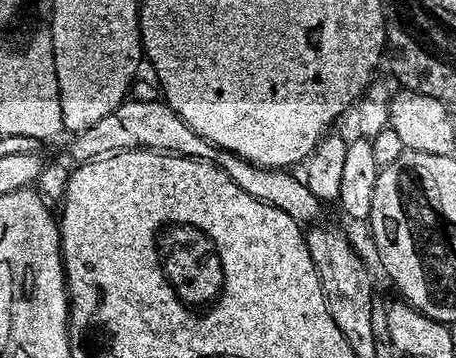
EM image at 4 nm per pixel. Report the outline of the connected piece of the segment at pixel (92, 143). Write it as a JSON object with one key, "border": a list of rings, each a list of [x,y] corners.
{"border":[[[156,98],[153,100],[127,99],[112,114],[108,114],[88,130],[77,133],[71,140],[73,141],[66,152],[76,164],[136,148],[150,148],[154,151],[168,152],[171,155],[212,160],[236,182],[238,188],[257,200],[264,201],[265,204],[276,206],[298,224],[308,226],[317,223],[322,212],[322,202],[308,190],[301,177],[296,178],[295,173],[287,169],[262,168],[230,151],[218,149],[206,139],[200,138],[183,119],[168,107],[165,101]]]}

